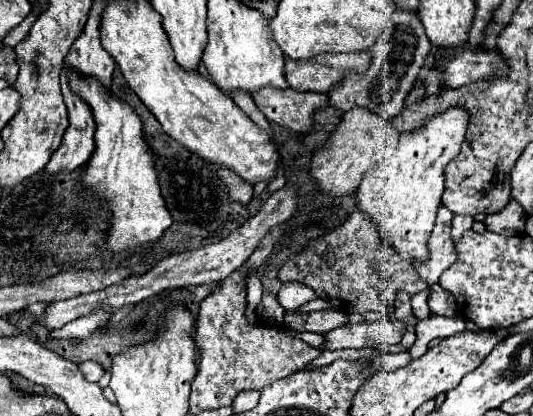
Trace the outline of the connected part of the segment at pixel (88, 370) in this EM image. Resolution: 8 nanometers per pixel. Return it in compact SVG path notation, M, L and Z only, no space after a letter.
M86 361L86 363L80 363L78 367L80 367L80 371L84 373L84 377L88 381L98 381L104 375L104 367L96 361Z

